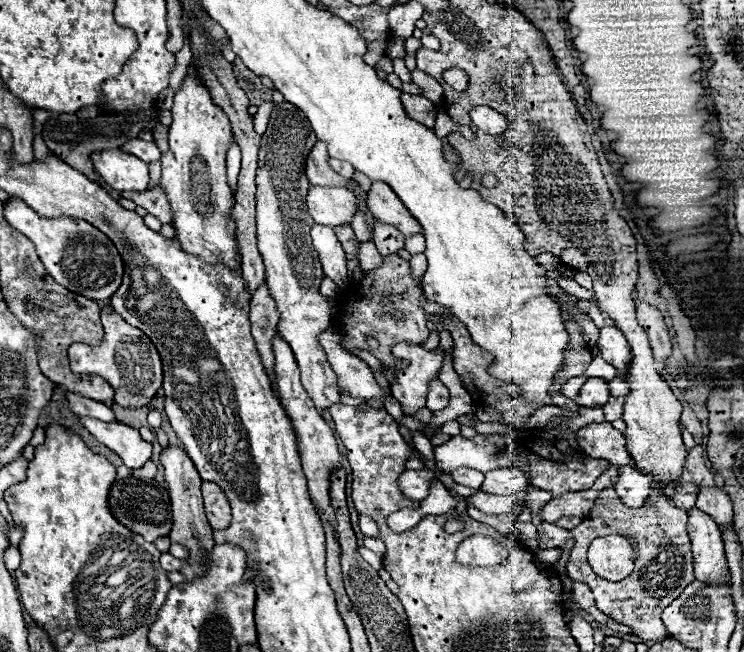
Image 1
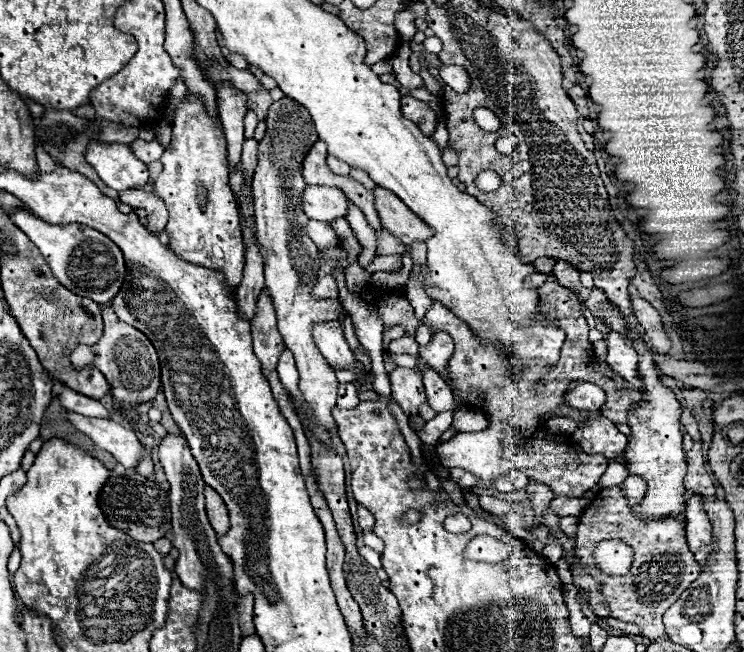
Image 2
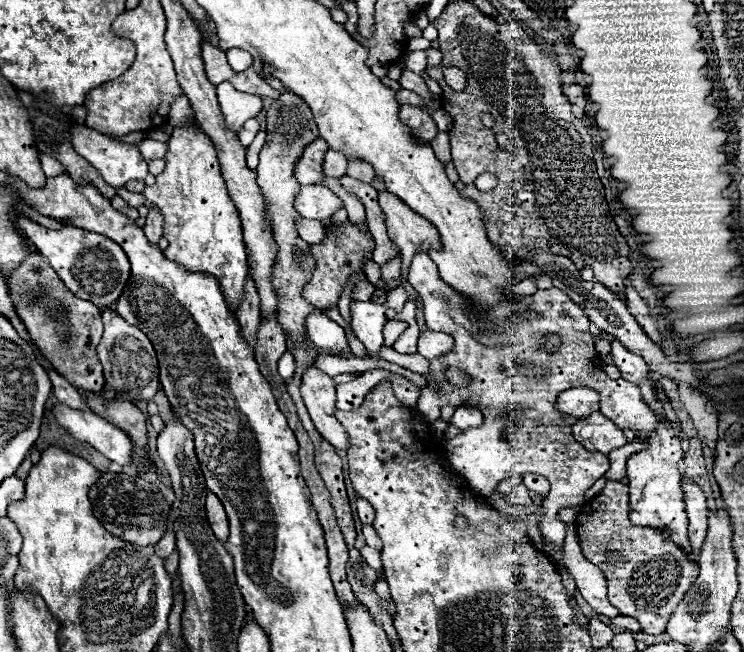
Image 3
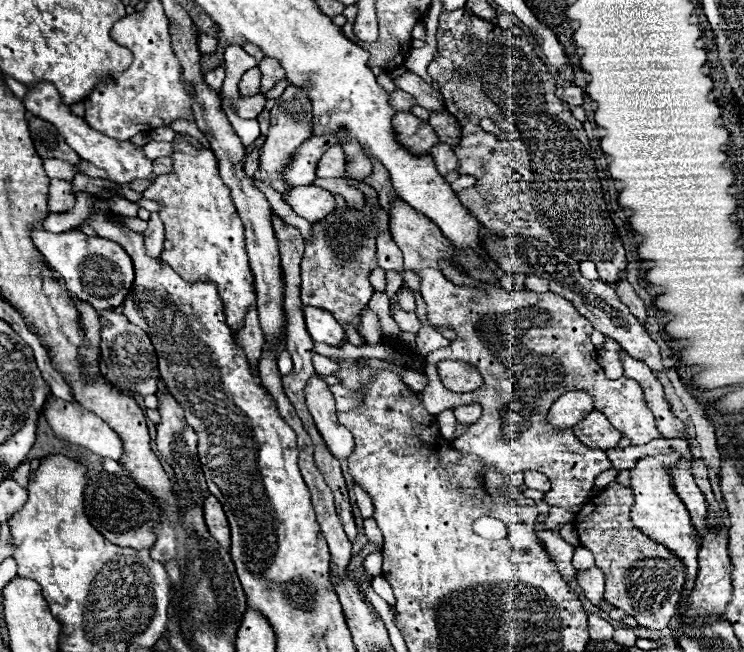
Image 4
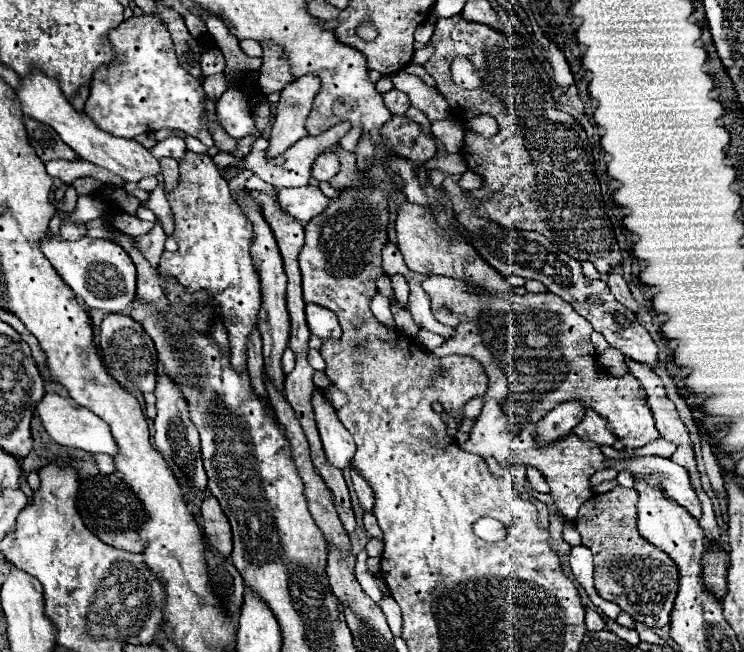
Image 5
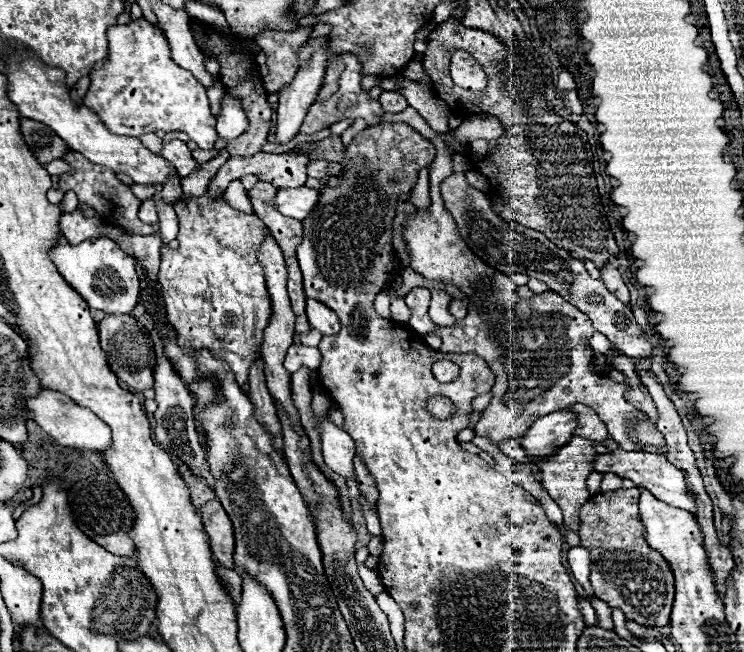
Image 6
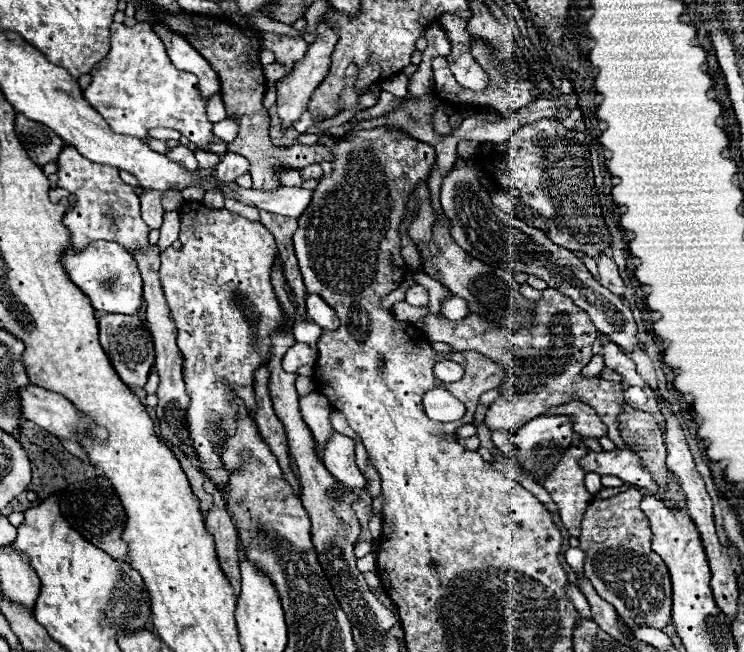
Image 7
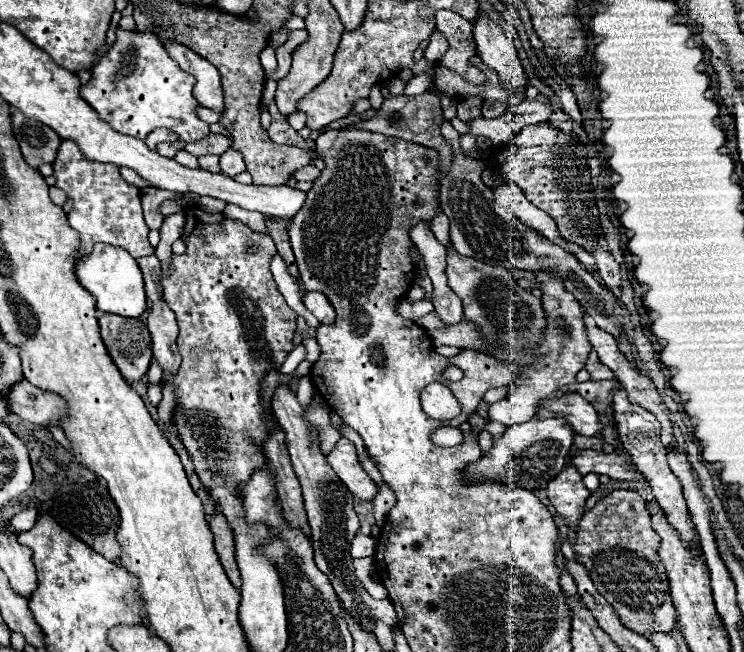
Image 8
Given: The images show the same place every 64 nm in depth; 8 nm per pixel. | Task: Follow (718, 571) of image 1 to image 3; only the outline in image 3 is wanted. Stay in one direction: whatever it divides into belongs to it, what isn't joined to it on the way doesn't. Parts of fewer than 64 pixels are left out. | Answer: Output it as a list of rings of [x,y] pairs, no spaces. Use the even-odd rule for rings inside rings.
[[[686,476],[680,480],[680,488],[684,492],[684,502],[686,502],[686,512],[690,516],[690,526],[688,526],[688,536],[694,554],[700,554],[702,542],[708,532],[708,506],[704,492]]]

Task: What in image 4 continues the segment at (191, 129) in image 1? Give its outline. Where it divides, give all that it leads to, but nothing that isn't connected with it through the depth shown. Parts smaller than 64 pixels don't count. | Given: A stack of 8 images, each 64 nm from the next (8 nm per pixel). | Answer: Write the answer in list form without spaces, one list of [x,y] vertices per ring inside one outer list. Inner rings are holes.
[[[176,134],[174,172],[158,176],[150,188],[144,190],[144,198],[156,198],[162,202],[160,218],[164,220],[166,240],[174,244],[172,250],[162,252],[160,260],[172,266],[188,282],[212,282],[224,302],[224,312],[232,332],[244,326],[248,308],[256,302],[254,276],[246,256],[244,224],[230,198],[230,188],[218,174],[218,162],[212,150],[192,148],[184,136]]]

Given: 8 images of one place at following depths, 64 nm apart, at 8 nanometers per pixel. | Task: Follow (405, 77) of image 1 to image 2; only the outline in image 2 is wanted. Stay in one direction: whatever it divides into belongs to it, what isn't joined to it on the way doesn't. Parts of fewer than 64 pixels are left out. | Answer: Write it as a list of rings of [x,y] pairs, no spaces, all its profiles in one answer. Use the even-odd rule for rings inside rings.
[[[404,42],[404,44],[400,46],[400,50],[396,52],[396,56],[392,58],[396,80],[398,80],[404,88],[408,88],[408,90],[410,90],[410,88],[422,88],[422,86],[424,86],[422,78],[408,68],[408,56],[410,56],[410,46]]]

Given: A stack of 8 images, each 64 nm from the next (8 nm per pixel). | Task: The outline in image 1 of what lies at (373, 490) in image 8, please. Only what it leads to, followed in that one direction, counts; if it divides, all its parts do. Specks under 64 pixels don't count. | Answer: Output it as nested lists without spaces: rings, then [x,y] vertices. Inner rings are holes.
[[[290,102],[274,104],[268,130],[262,136],[260,162],[256,170],[256,230],[258,250],[266,266],[266,284],[280,312],[278,334],[288,342],[296,356],[304,390],[312,398],[316,410],[324,414],[332,404],[340,402],[340,392],[336,390],[336,374],[318,344],[318,334],[328,328],[336,314],[336,302],[334,298],[318,294],[322,264],[316,254],[312,258],[310,228],[314,220],[306,212],[306,194],[310,184],[304,174],[304,164],[316,140],[318,138],[302,110],[296,110]]]

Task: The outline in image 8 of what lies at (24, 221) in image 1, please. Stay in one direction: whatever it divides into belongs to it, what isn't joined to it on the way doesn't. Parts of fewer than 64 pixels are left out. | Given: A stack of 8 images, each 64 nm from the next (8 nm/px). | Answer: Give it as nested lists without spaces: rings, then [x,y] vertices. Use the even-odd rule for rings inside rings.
[[[98,242],[90,256],[84,256],[78,260],[76,276],[78,276],[78,282],[90,294],[94,294],[96,308],[100,312],[118,314],[124,318],[140,318],[144,312],[148,312],[144,284],[142,284],[142,272],[138,268],[136,260],[126,250]]]

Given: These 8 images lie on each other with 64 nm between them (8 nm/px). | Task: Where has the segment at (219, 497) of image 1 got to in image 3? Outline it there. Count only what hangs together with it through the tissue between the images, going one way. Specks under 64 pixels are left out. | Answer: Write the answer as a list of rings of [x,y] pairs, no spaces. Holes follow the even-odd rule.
[[[208,492],[206,496],[206,516],[208,516],[210,528],[216,534],[216,538],[220,542],[226,542],[228,540],[228,518],[226,518],[226,512],[220,500],[212,492]]]

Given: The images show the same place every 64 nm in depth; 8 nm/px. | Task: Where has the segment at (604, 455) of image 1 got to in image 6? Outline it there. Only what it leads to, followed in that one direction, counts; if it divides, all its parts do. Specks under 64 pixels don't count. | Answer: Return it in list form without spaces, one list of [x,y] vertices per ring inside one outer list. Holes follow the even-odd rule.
[[[572,404],[568,410],[576,412],[576,436],[582,436],[582,438],[588,438],[588,440],[594,440],[594,442],[602,442],[608,438],[608,432],[606,432],[606,424],[598,418],[598,414],[584,406],[584,404]]]

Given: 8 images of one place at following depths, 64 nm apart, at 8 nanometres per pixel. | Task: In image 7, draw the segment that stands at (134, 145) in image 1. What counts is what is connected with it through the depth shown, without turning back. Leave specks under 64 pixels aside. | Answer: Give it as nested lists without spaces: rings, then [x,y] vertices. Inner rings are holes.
[[[178,144],[178,146],[170,148],[168,158],[172,158],[172,162],[184,166],[186,170],[198,170],[198,162],[196,162],[196,158],[194,158],[194,152],[188,150],[186,146],[180,146],[180,144]]]

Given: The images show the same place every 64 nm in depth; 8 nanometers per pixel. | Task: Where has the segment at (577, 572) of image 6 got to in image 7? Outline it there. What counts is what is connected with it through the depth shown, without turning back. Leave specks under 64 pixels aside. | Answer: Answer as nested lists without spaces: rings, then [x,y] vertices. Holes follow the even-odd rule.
[[[572,546],[566,548],[564,558],[566,558],[568,566],[570,566],[574,572],[582,572],[582,570],[584,570],[584,558],[586,558],[586,554],[584,554],[580,548],[572,548]]]

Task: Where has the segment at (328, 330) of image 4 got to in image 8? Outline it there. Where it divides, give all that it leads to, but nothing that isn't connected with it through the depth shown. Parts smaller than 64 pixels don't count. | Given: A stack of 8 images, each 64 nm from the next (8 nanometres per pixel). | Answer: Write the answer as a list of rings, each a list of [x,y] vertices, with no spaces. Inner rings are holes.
[[[304,292],[302,296],[304,306],[322,322],[322,324],[332,324],[334,322],[334,308],[328,302],[328,298],[320,292]]]

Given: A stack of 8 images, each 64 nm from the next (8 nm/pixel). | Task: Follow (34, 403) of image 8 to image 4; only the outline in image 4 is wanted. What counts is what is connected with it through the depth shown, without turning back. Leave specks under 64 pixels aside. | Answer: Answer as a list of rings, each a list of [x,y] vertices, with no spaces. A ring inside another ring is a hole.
[[[50,394],[46,404],[44,404],[44,408],[42,408],[42,416],[48,420],[52,432],[60,440],[76,444],[76,446],[82,446],[82,448],[86,448],[86,450],[90,450],[90,452],[94,452],[98,456],[120,460],[120,456],[122,456],[122,440],[118,438],[118,434],[102,418],[98,418],[90,410],[84,410],[80,404],[66,402],[66,400],[60,400],[60,398]]]

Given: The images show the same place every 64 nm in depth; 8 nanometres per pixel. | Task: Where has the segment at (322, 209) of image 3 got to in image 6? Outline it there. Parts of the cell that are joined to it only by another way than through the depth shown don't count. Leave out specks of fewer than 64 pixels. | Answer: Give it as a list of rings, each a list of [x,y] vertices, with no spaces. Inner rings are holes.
[[[302,186],[292,190],[278,190],[272,200],[272,206],[288,218],[304,220],[316,206],[316,202],[318,202],[318,190]]]

